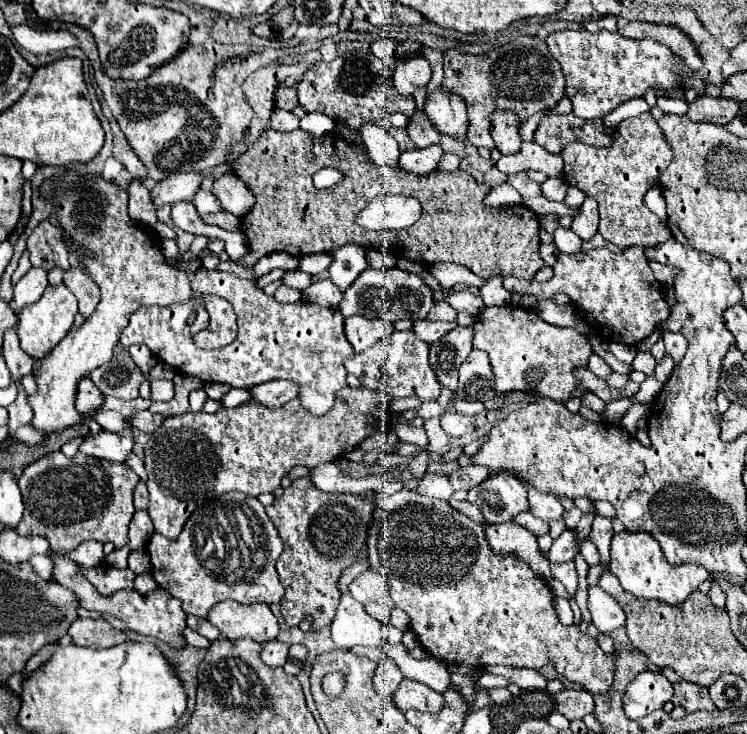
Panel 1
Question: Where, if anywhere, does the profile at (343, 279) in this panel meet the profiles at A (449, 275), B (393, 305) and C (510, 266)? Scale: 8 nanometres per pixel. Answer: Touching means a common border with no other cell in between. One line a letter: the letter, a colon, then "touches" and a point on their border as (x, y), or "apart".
A: apart
B: touches (355, 279)
C: touches (349, 243)

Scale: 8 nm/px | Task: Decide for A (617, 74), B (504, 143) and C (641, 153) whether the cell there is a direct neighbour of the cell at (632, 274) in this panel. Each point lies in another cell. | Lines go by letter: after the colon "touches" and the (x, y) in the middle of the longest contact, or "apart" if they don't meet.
A: apart
B: apart
C: touches (634, 246)

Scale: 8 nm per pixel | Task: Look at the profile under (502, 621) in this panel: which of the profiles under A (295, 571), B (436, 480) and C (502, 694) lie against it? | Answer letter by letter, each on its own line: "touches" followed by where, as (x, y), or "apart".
A: touches (368, 528)
B: touches (430, 496)
C: apart

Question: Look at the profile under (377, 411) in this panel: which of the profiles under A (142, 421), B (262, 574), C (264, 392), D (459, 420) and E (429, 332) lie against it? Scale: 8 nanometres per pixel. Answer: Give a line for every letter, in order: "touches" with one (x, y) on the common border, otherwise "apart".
A: touches (159, 426)
B: touches (198, 507)
C: touches (273, 407)
D: apart
E: apart

